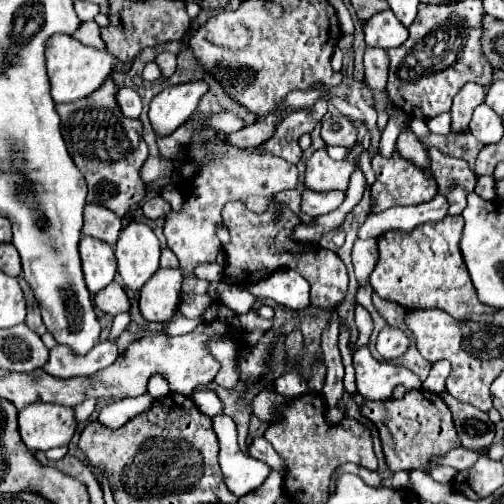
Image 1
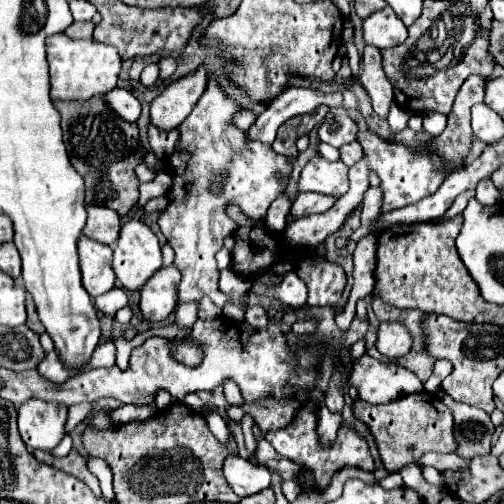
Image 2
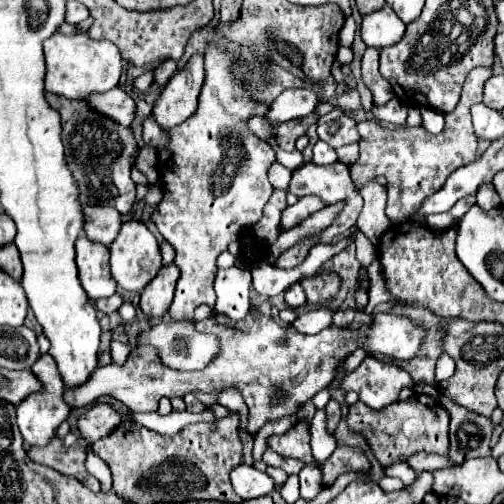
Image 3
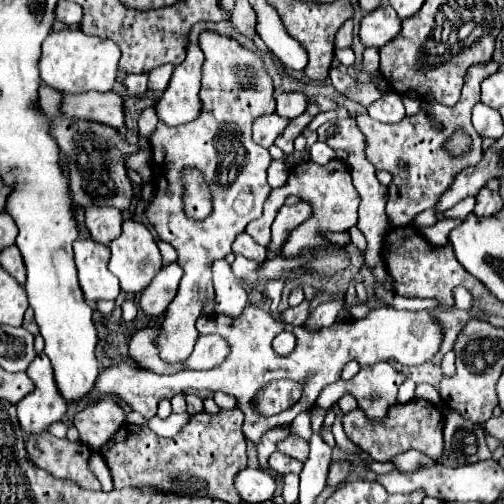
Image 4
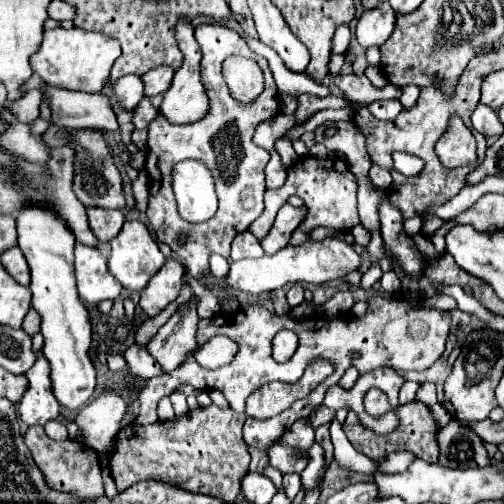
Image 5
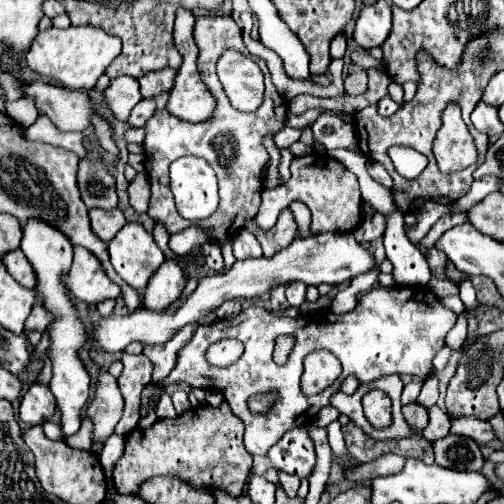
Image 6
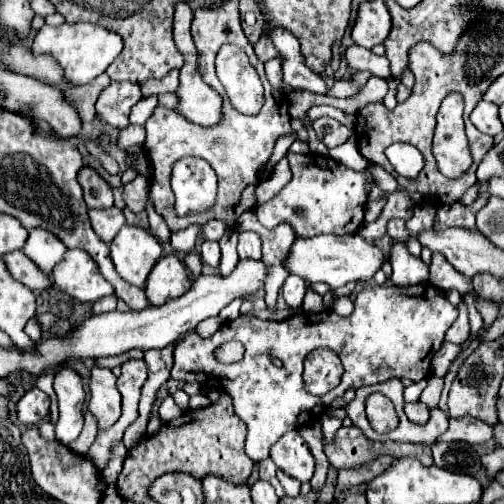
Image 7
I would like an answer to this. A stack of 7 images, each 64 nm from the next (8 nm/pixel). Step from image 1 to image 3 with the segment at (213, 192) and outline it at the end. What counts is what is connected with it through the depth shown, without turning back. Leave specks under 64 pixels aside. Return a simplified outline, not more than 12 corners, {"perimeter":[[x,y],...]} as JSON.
{"perimeter":[[214,42],[170,130],[152,214],[182,272],[168,312],[216,304],[218,254],[262,218],[266,114]]}

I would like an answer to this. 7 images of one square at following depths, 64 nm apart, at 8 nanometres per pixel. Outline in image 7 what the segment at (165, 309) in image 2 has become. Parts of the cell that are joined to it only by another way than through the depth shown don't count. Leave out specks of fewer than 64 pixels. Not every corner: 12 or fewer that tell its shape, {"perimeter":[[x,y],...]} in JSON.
{"perimeter":[[164,254],[148,276],[146,298],[160,306],[188,292],[188,268]]}

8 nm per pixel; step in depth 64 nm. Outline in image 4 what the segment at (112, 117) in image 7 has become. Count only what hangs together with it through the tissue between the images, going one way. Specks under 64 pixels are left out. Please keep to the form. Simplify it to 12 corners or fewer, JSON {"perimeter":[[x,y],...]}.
{"perimeter":[[128,74],[124,86],[132,96],[148,92],[146,74]]}

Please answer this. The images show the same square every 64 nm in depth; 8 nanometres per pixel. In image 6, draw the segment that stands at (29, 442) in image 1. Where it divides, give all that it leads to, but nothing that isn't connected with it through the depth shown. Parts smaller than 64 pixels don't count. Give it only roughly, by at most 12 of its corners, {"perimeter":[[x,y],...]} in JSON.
{"perimeter":[[32,382],[20,402],[20,420],[44,424],[56,412],[48,386]]}

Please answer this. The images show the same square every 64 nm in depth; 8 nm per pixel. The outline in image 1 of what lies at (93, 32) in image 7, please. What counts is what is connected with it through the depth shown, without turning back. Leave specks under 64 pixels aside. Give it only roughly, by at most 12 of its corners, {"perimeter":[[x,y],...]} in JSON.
{"perimeter":[[68,34],[46,44],[54,102],[88,96],[114,70]]}

